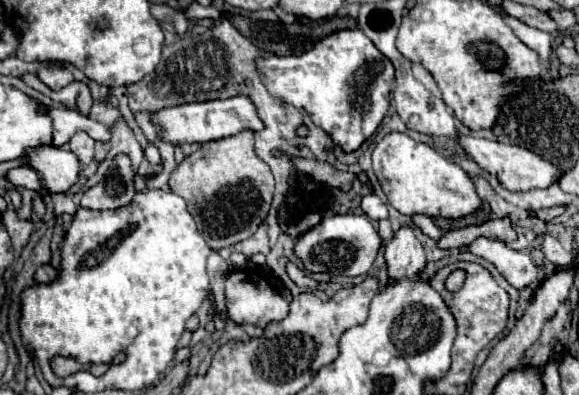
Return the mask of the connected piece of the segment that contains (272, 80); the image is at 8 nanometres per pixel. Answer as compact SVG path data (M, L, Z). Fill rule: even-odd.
M344 29L344 31L330 33L328 37L320 39L310 51L302 55L258 57L256 69L270 95L278 97L286 107L292 105L300 111L306 111L312 123L324 129L344 153L352 153L364 141L368 141L388 111L390 83L394 81L394 67L360 29Z

